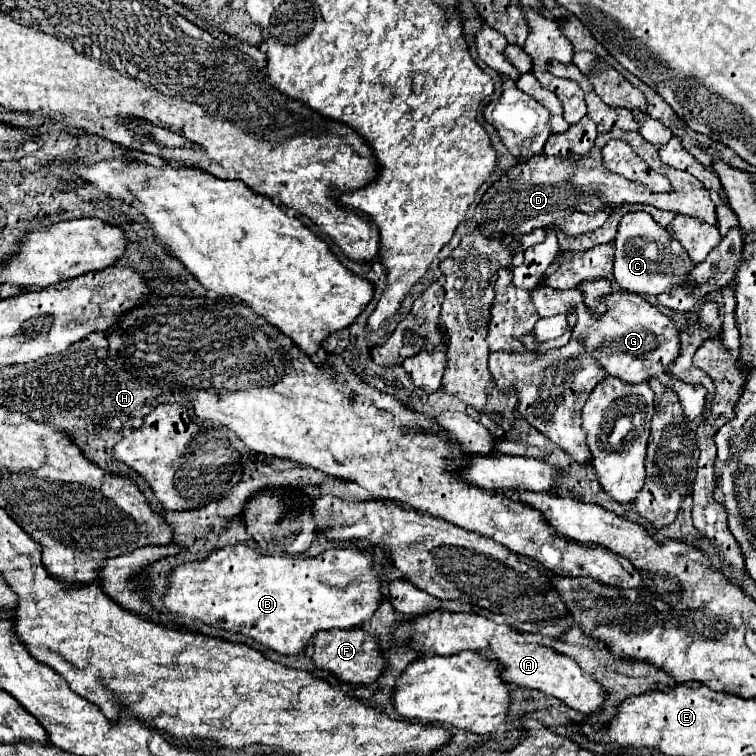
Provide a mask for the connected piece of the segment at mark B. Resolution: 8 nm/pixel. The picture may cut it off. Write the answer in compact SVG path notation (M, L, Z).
M245 544L223 546L207 554L207 558L197 562L185 562L173 568L169 574L169 588L163 596L163 606L191 620L201 620L209 626L229 630L233 634L243 634L261 646L275 650L279 654L299 654L317 630L333 628L353 628L371 618L381 600L381 578L395 580L403 578L401 572L391 568L389 572L379 572L371 558L355 548L329 548L319 556L307 558L299 556L267 556L251 550Z

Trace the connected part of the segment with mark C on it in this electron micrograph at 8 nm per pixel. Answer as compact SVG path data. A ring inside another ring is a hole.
M627 212L619 222L619 232L615 238L615 282L635 294L657 296L673 290L673 286L685 286L689 290L689 274L693 272L693 262L689 262L689 254L681 250L681 242L671 238L665 228L655 224L655 220L647 212Z

